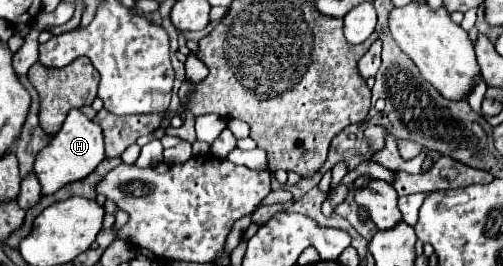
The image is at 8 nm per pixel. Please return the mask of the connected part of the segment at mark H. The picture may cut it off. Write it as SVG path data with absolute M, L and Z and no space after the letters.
M71 110L63 128L49 140L47 148L43 148L35 158L35 174L41 182L43 194L55 194L65 184L75 180L83 180L89 176L99 162L105 160L105 146L103 146L103 132L101 126L89 120L81 110Z

